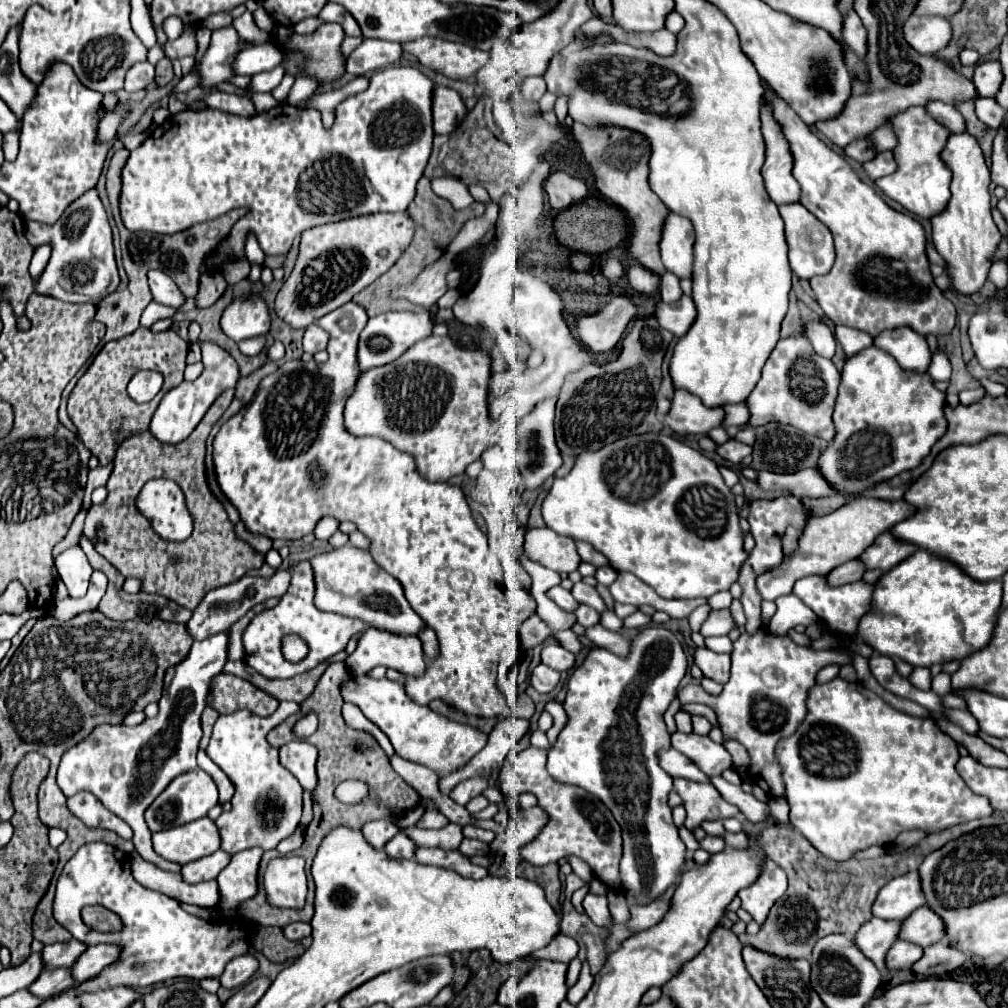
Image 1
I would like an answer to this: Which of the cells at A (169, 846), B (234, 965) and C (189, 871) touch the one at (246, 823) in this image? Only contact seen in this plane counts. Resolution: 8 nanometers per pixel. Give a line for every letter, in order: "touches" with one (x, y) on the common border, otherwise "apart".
A: touches (218, 832)
B: apart
C: touches (225, 851)

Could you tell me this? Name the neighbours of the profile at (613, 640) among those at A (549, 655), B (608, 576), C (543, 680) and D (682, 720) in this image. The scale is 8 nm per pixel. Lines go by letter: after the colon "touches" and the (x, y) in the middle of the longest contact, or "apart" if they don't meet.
A: apart
B: apart
C: apart
D: apart

